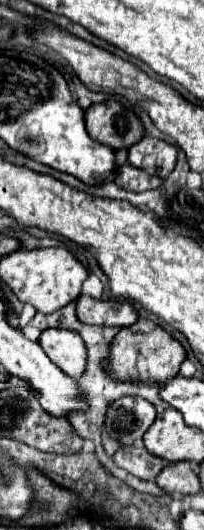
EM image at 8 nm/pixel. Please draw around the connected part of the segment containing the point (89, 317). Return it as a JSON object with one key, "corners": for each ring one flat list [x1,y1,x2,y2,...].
{"corners":[[81,295,77,299,77,317,85,325,129,327,137,321,137,311,129,301,93,299]]}

